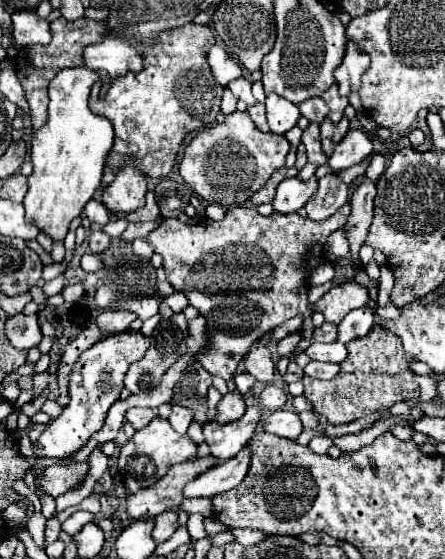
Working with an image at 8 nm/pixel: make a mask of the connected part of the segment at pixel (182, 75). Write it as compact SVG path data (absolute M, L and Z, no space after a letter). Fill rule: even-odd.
M188 22L182 28L162 32L154 48L142 50L142 58L144 58L142 72L129 72L124 78L112 78L108 80L108 88L104 88L102 82L92 86L90 104L88 104L90 110L98 116L108 118L114 126L114 146L106 158L106 166L122 168L122 164L134 164L142 174L150 178L162 178L170 174L186 134L200 130L208 124L214 124L216 114L220 112L220 100L222 100L224 88L214 80L210 66L206 62L206 54L214 44L216 44L216 38L210 26Z

